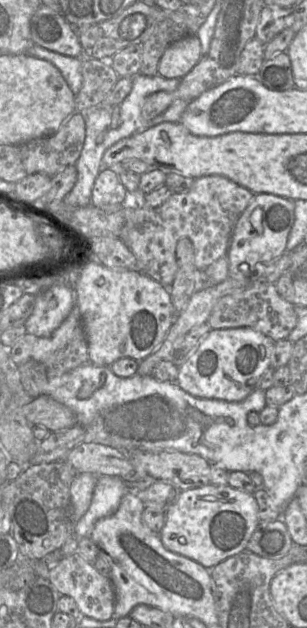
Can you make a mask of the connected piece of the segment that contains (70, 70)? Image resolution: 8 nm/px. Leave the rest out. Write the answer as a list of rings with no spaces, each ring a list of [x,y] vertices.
[[[36,44],[29,48],[26,53],[55,65],[60,70],[73,94],[75,96],[78,94],[83,82],[82,58],[65,56]]]

